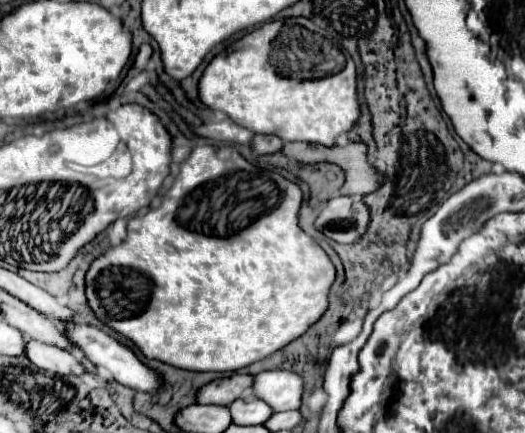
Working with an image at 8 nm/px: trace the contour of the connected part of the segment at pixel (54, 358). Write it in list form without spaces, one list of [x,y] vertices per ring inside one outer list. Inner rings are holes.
[[[27,342],[25,356],[33,364],[37,364],[40,370],[55,372],[55,374],[69,374],[71,366],[77,362],[77,358],[71,352],[39,342]]]

